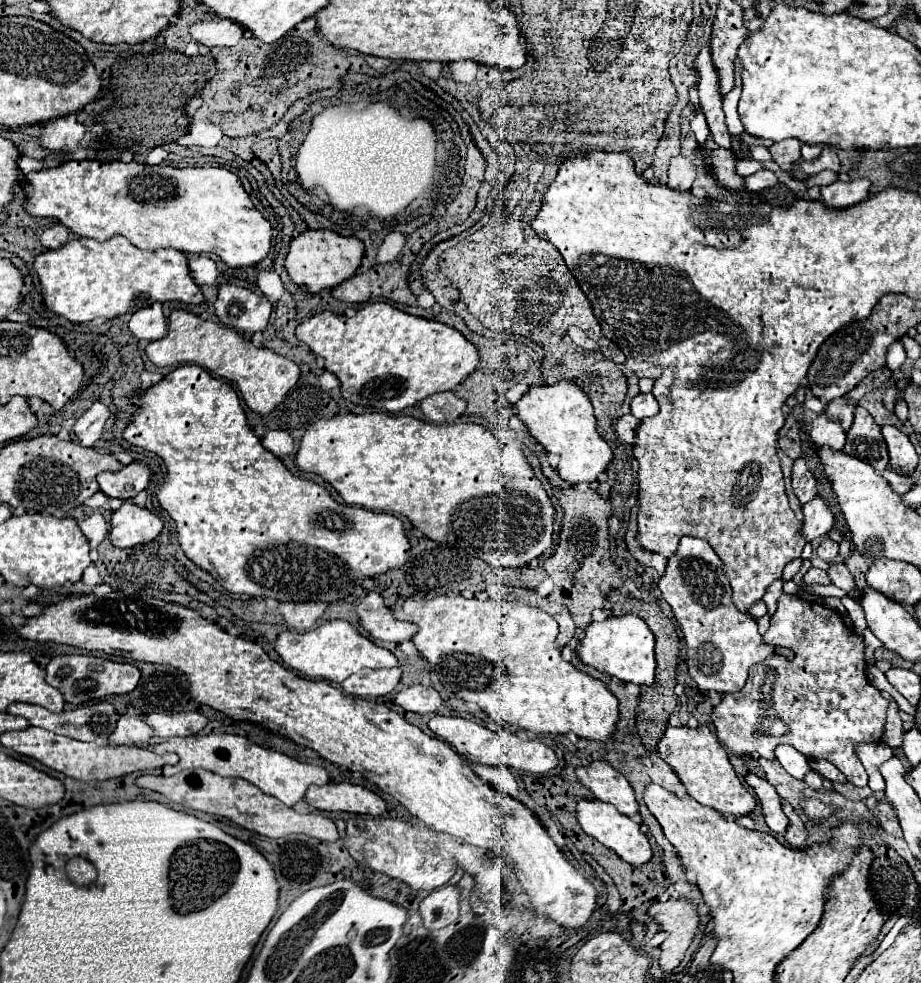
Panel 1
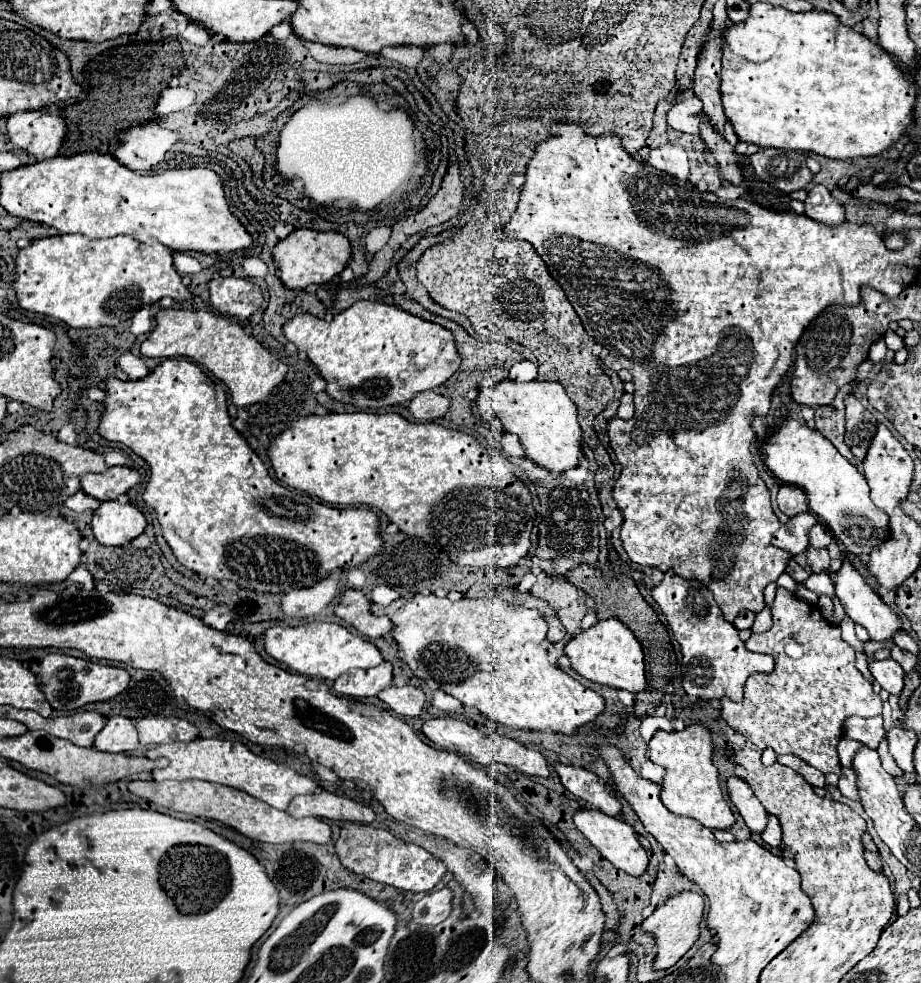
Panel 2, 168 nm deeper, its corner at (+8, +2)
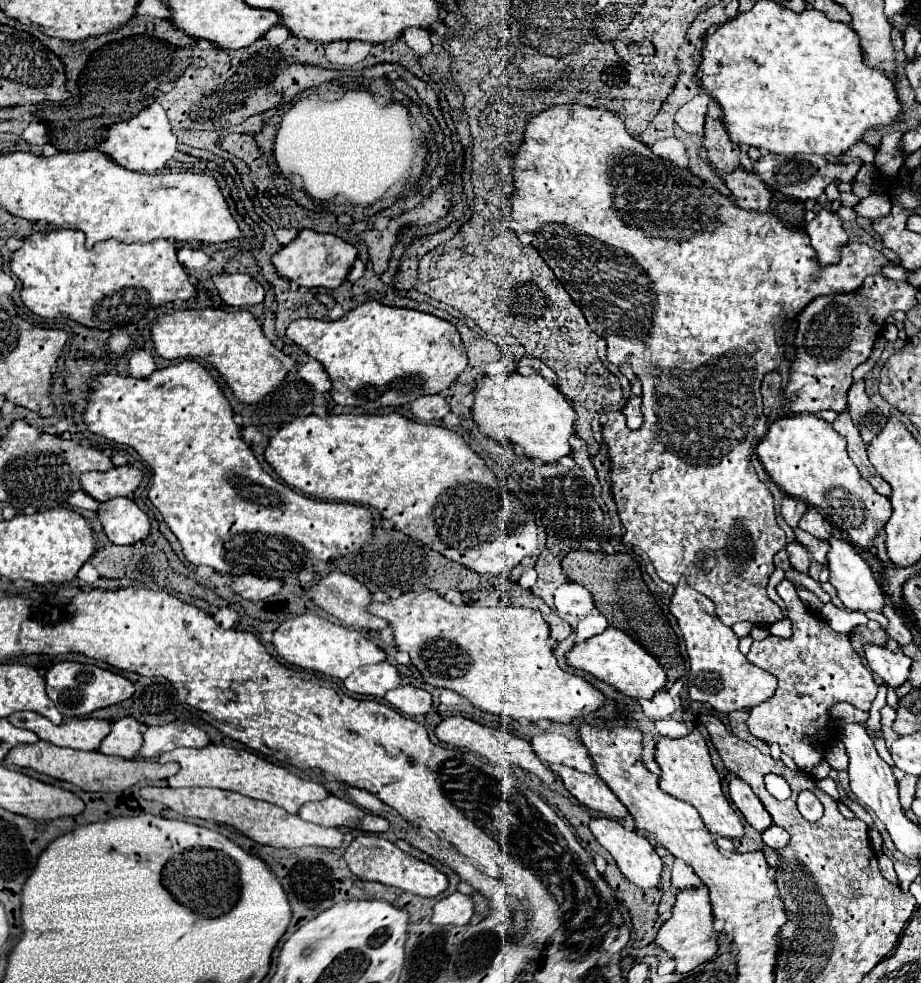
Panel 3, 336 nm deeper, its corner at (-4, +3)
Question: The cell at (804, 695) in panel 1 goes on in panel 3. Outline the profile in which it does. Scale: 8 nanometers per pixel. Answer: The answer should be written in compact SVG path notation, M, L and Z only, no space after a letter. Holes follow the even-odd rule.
M783 579L777 585L777 593L785 601L793 635L789 639L769 635L767 639L753 641L747 659L777 675L779 685L771 699L749 709L747 727L757 739L777 743L801 771L811 773L825 761L825 747L837 737L837 721L831 717L831 709L837 703L849 703L861 711L869 711L877 695L877 683L851 647L849 635L833 631L817 611L803 605L791 581Z

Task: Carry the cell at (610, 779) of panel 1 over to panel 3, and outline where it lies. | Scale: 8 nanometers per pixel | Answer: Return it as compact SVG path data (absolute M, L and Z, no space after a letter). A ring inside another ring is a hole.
M553 763L551 769L561 775L567 791L577 797L585 807L603 813L605 817L623 819L629 815L627 807L617 799L617 795L599 779L599 775L587 775L567 765Z

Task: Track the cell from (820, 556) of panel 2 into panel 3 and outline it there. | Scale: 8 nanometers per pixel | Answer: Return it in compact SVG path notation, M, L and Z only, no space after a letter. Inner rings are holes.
M799 527L795 529L795 539L809 549L809 553L813 555L815 561L819 561L821 565L827 563L827 555L829 555L829 543L827 541L821 541L821 539L809 535L807 531L801 531Z

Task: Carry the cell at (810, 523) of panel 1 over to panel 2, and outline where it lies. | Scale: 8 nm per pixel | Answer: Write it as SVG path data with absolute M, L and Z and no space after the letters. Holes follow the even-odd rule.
M803 512L799 516L795 516L795 518L789 518L789 522L783 524L777 530L775 540L773 540L773 546L783 548L783 550L787 550L793 556L805 552L805 548L809 544L807 532L809 532L809 528L813 524L817 524L817 518L811 512Z

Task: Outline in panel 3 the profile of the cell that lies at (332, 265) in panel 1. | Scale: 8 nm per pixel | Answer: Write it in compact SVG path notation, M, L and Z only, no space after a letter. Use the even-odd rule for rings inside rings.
M303 229L289 245L285 245L279 253L275 253L271 261L281 277L291 279L301 287L307 287L307 289L331 287L331 289L335 289L345 281L355 259L357 259L357 249L351 243L347 243L331 233L317 233L311 229Z

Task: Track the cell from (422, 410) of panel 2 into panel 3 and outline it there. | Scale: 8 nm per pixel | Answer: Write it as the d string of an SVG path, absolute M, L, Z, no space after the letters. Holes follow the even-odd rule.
M437 393L437 395L423 395L423 397L415 399L411 403L411 411L415 417L419 417L423 421L439 423L451 411L451 407L449 407L447 399Z

